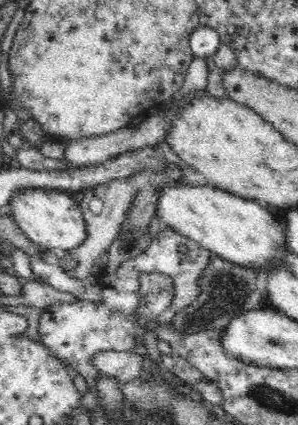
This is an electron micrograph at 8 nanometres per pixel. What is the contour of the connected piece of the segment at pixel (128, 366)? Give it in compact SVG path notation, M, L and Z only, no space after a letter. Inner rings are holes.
M101 351L91 357L91 364L102 374L112 376L126 385L131 379L138 380L144 355L136 352Z

